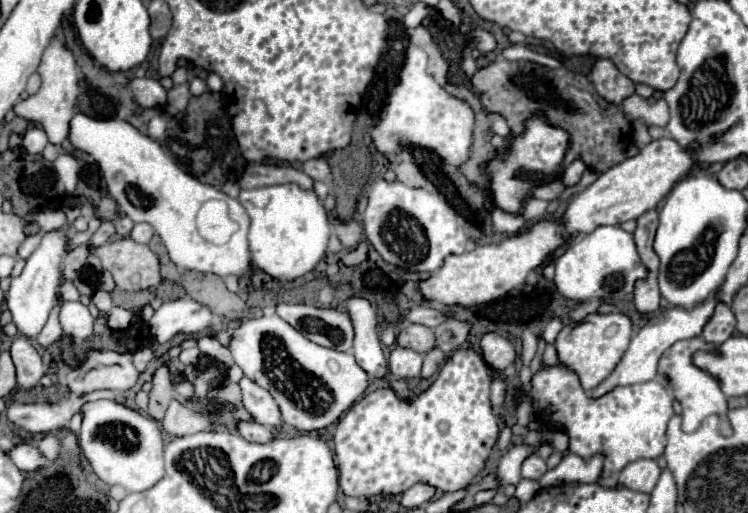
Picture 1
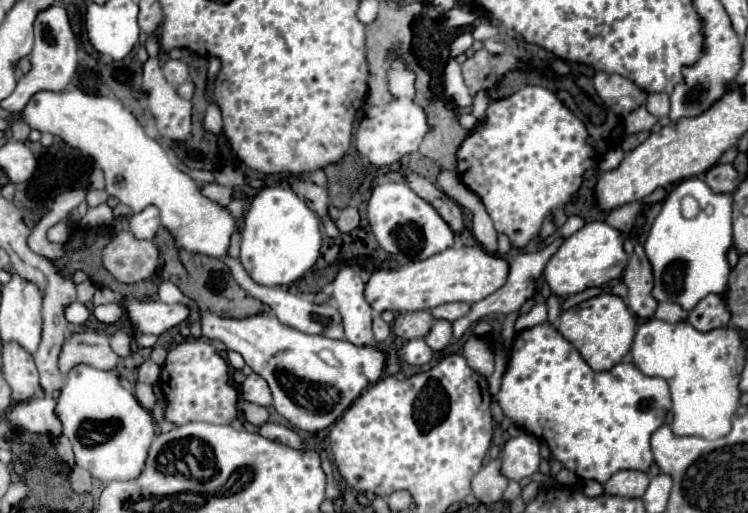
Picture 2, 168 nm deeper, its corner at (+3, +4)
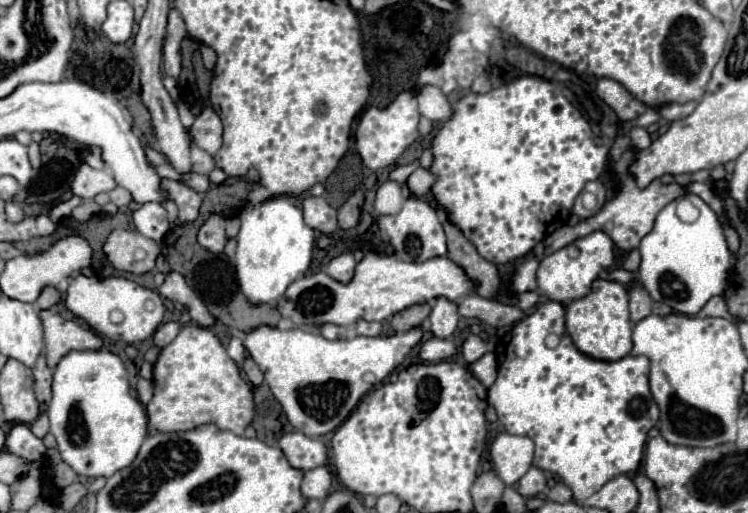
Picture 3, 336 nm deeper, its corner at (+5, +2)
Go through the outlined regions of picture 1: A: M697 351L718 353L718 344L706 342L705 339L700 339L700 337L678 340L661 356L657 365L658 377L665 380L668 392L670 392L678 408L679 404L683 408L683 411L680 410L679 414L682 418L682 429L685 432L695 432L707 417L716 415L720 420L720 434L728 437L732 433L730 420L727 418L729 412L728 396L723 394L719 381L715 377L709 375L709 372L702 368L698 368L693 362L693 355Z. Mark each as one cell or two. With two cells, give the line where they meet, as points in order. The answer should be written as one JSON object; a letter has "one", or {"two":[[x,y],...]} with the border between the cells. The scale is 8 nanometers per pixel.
{"A":"one"}

